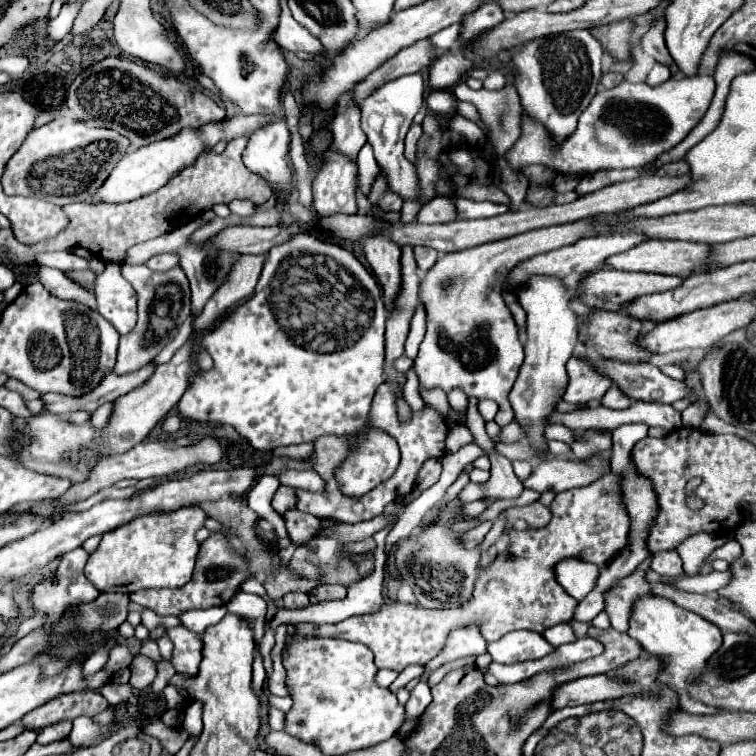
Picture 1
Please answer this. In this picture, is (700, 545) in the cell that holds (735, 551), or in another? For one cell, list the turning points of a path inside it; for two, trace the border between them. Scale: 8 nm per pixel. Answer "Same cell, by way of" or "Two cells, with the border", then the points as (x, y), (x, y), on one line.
Two cells, with the border (707, 562), (708, 556), (710, 556), (710, 554), (712, 554), (714, 550), (721, 548), (730, 539), (730, 537)

